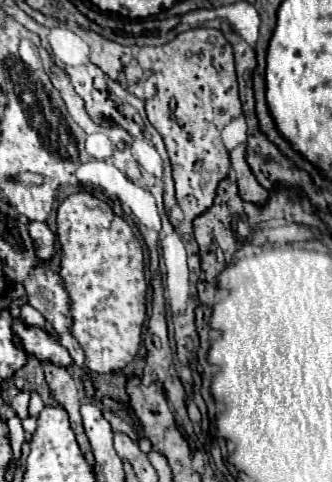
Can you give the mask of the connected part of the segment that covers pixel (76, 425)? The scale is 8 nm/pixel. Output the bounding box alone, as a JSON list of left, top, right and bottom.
[43,364,95,466]

